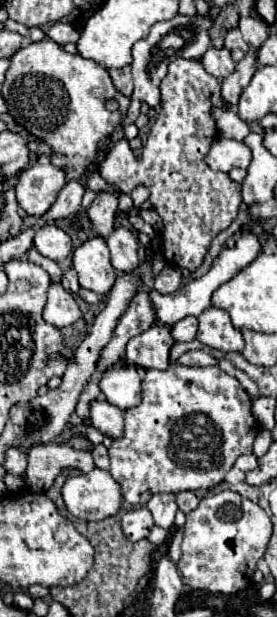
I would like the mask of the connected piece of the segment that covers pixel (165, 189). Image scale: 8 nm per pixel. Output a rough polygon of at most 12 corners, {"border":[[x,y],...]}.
{"border":[[174,59],[138,159],[100,165],[150,189],[164,257],[196,271],[242,203],[204,157],[228,109],[200,59]]}

